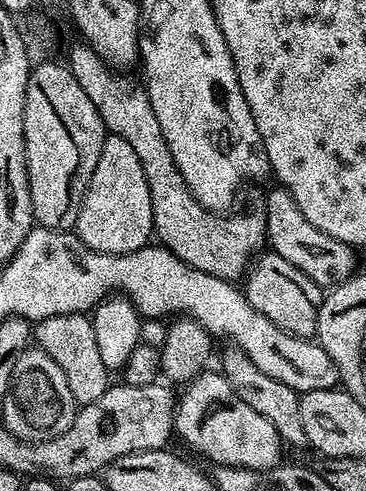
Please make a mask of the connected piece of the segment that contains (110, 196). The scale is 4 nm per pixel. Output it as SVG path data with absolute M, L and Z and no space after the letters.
M107 134L104 145L100 149L100 161L96 161L96 169L92 173L92 181L86 190L82 208L78 214L76 234L88 249L108 253L109 255L127 255L138 251L151 242L154 235L154 222L152 221L152 201L148 193L148 181L144 181L144 169L140 169L140 160L132 145L120 137Z

